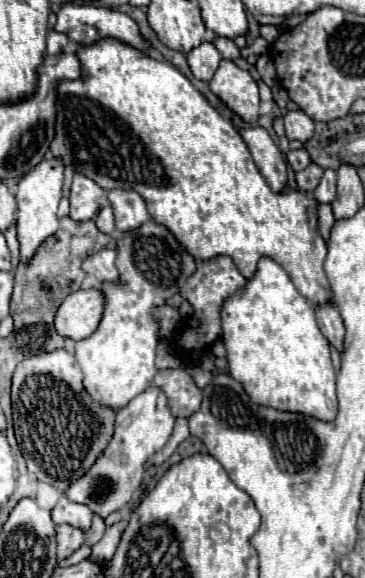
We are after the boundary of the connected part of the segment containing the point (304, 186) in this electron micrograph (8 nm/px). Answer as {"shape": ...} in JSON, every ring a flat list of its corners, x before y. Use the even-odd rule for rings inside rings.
{"shape":[[310,163,304,171,298,171,298,173,296,173,298,189,300,189,302,193,308,193,308,195,310,195,310,193,318,187,322,173,324,173,322,167,318,167,316,163]]}

